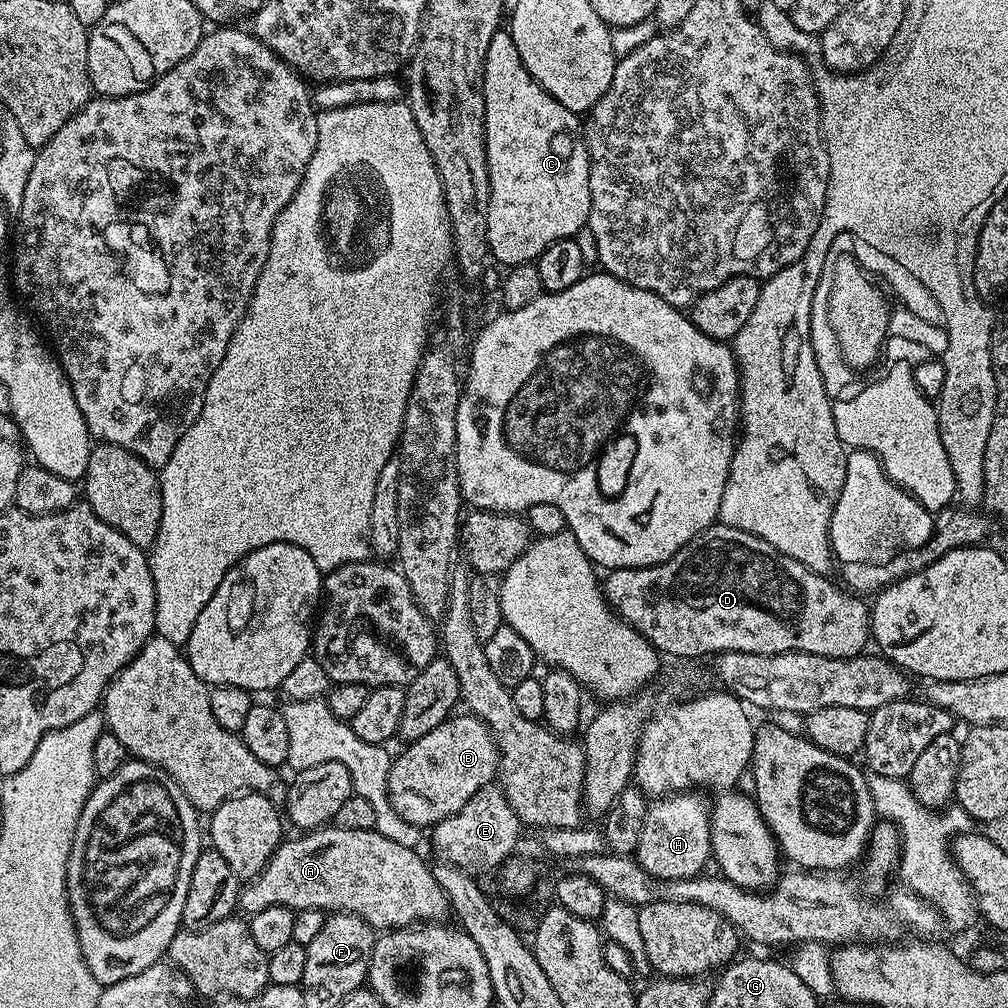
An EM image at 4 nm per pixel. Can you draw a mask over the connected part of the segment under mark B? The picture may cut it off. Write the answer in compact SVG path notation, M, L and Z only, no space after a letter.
M453 715L443 724L434 726L430 734L422 734L422 738L411 741L405 747L408 749L392 761L388 775L390 802L406 822L421 830L462 810L482 786L497 779L500 750L492 731L477 716L463 715Z

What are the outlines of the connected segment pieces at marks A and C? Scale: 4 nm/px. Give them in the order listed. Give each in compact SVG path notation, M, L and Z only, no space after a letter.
M325 826L312 831L307 834L300 834L297 840L285 839L278 847L276 853L270 858L270 862L257 876L247 881L241 887L240 898L238 901L241 909L245 908L248 914L257 912L258 910L266 910L266 906L286 906L293 910L301 908L317 908L326 914L334 912L352 912L355 916L360 916L369 924L373 930L391 930L394 928L411 928L415 925L425 922L440 922L445 919L444 915L449 915L450 905L448 903L448 896L442 890L442 886L438 886L438 882L434 878L429 861L424 861L419 856L419 851L416 848L407 848L401 846L399 842L393 842L390 838L382 838L382 834L378 834L375 830L342 830L335 826Z
M501 30L494 34L490 42L490 50L486 54L484 63L484 145L486 146L486 166L490 178L490 206L488 207L488 250L493 261L503 266L513 264L527 264L534 262L550 246L559 240L573 239L588 223L588 216L592 213L592 199L590 198L590 162L588 150L582 139L581 119L574 115L562 102L554 99L545 88L533 78L526 66L522 66L522 58L518 58L518 46L514 46L511 31Z

